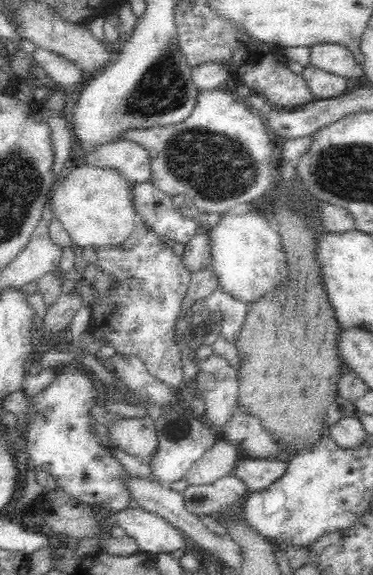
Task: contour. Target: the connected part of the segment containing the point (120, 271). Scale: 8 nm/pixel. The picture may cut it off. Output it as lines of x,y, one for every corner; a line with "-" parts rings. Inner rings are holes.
138,221
134,232
117,245
104,245
96,249
97,268
108,278
108,292
97,292
92,281
84,276
76,275
61,284
61,295
78,295
81,304
89,310
90,324
87,329
92,344
112,346
117,354
124,357
136,357
143,362
148,372
166,385
177,388
182,384
182,348
176,342
176,322
182,319
181,308
184,296
189,288
190,269
182,261
179,248
160,237
156,230
147,223

